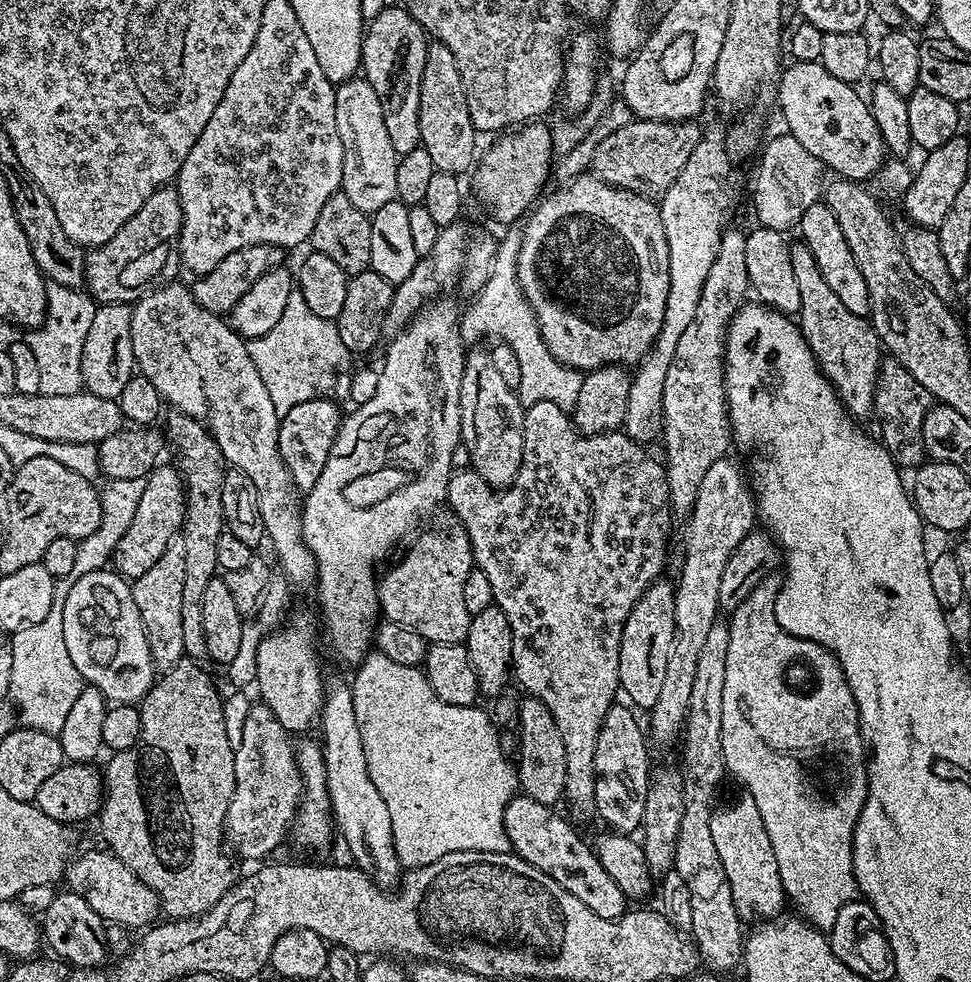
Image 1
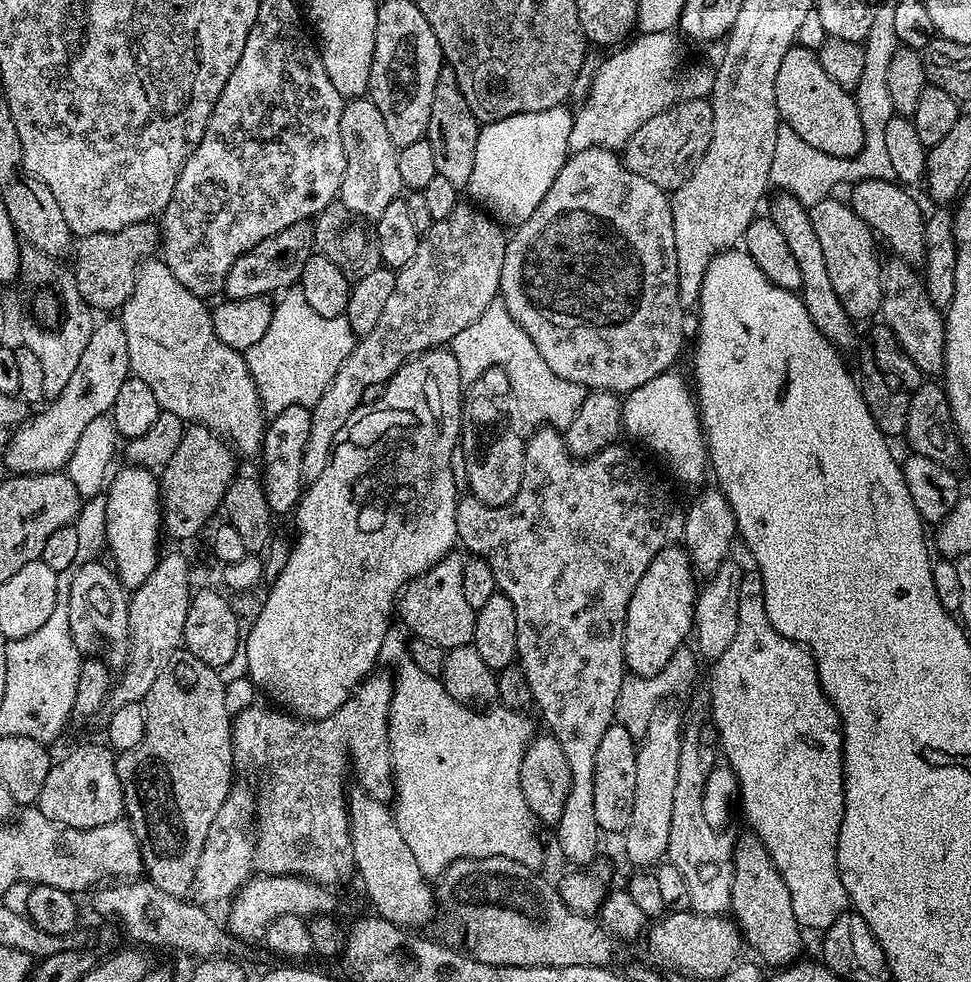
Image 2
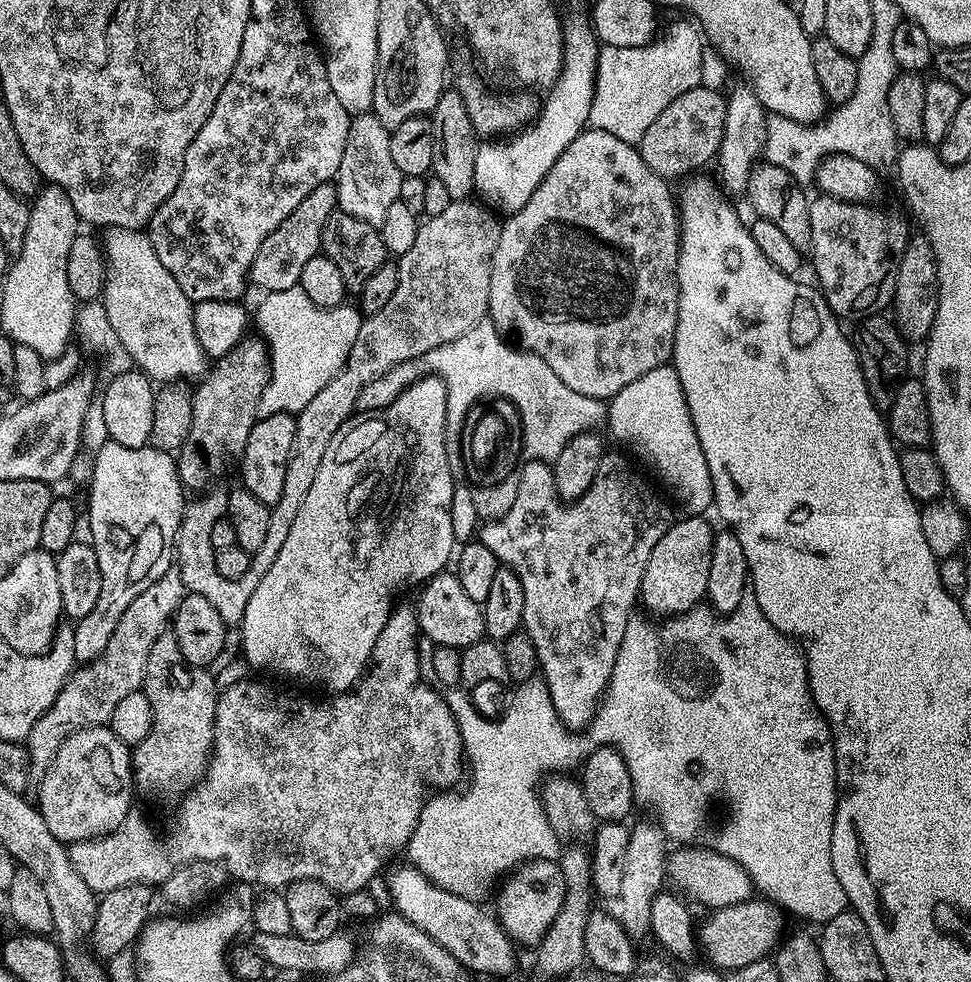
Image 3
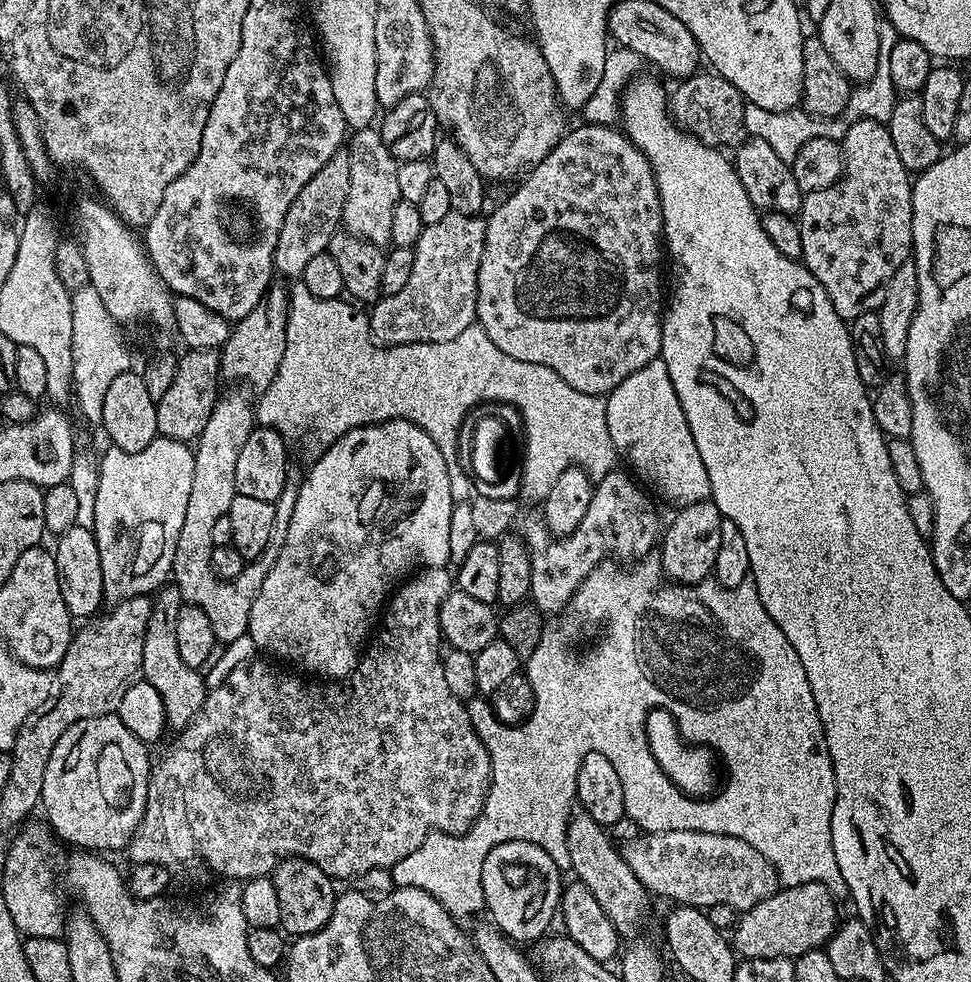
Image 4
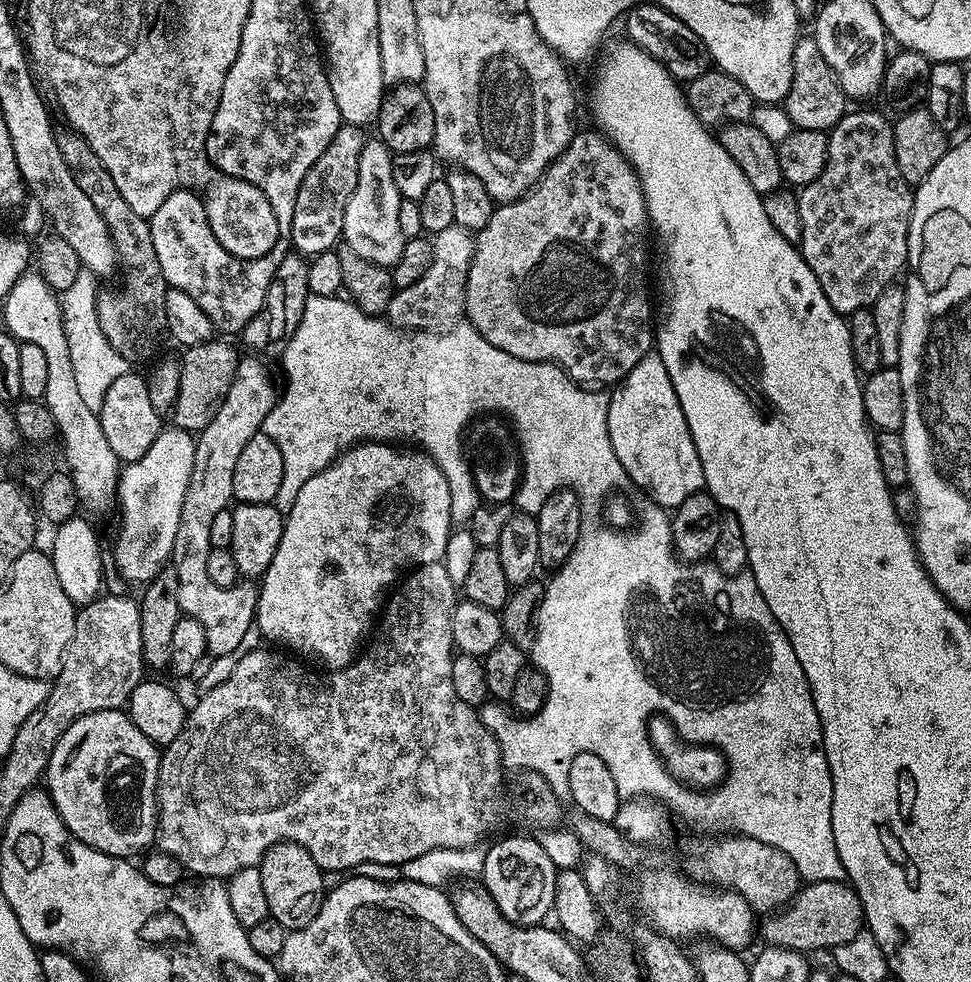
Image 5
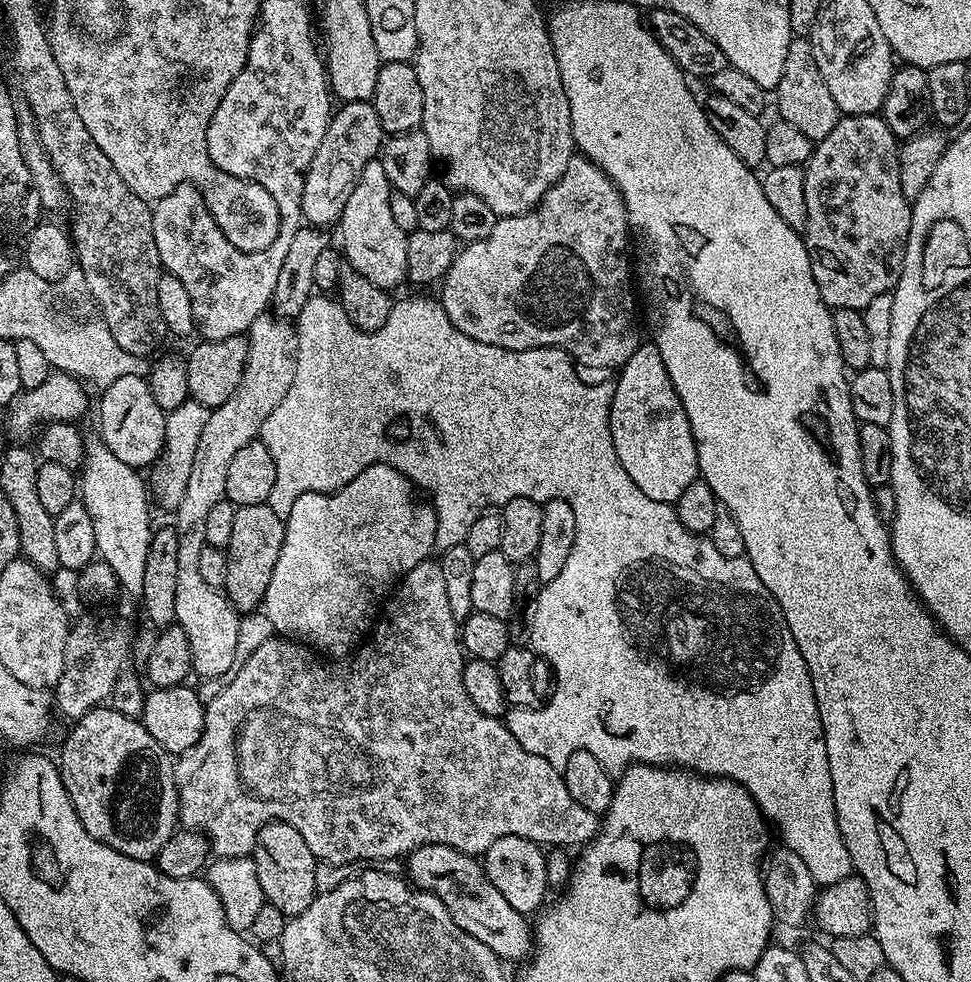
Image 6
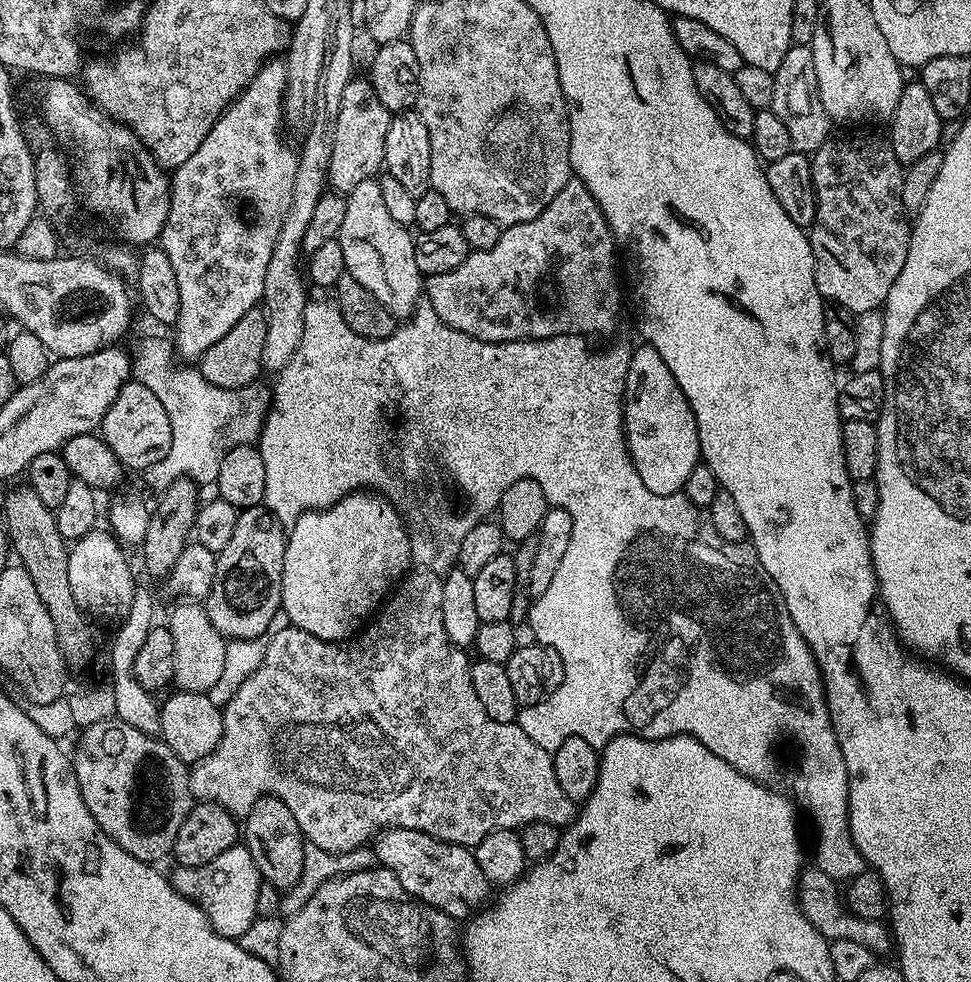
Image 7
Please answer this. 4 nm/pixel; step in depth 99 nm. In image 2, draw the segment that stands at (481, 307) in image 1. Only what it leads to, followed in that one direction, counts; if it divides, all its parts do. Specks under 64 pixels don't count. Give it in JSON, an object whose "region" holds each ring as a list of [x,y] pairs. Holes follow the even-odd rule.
{"region":[[[495,302],[486,307],[480,318],[475,319],[466,330],[461,330],[450,343],[450,350],[454,358],[458,358],[458,370],[461,381],[476,380],[483,372],[488,372],[491,368],[500,367],[508,375],[508,384],[512,387],[512,392],[516,395],[516,404],[520,407],[520,416],[531,426],[547,426],[557,430],[563,430],[570,426],[574,414],[582,406],[586,389],[574,382],[566,382],[566,378],[558,378],[550,366],[542,359],[542,354],[538,354],[538,346],[530,342],[530,334],[510,318],[503,302]]]}

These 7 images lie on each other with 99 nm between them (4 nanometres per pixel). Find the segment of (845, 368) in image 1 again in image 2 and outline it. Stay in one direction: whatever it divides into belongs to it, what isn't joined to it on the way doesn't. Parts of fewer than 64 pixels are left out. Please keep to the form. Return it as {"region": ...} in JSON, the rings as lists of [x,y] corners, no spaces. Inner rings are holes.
{"region":[[[777,191],[775,195],[767,215],[774,222],[774,226],[778,226],[780,233],[786,237],[790,251],[793,252],[794,259],[798,262],[798,270],[802,274],[802,286],[798,290],[798,295],[804,301],[810,318],[822,330],[824,337],[832,341],[837,348],[847,350],[852,343],[853,345],[857,343],[858,332],[856,336],[855,330],[852,329],[854,321],[846,314],[842,302],[838,302],[838,294],[834,294],[834,285],[830,283],[830,274],[826,274],[826,258],[822,255],[822,245],[818,243],[818,234],[814,234],[809,209],[789,192]]]}

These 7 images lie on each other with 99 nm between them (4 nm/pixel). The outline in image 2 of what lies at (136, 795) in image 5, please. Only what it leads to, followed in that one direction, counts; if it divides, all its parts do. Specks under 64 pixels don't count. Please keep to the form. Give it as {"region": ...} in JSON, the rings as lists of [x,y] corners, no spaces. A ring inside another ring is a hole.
{"region":[[[107,743],[84,744],[81,748],[73,750],[69,756],[64,756],[53,763],[50,774],[46,774],[46,782],[42,782],[38,807],[42,814],[46,814],[48,820],[58,822],[62,826],[71,828],[93,828],[114,822],[125,815],[124,791],[118,778],[116,769],[116,756],[113,749]]]}

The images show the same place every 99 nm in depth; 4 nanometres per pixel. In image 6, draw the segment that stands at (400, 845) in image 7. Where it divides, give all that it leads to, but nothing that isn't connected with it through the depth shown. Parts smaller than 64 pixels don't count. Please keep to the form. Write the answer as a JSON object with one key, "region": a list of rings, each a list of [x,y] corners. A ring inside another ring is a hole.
{"region":[[[427,844],[408,853],[406,863],[407,879],[423,892],[434,894],[434,898],[446,906],[450,918],[454,918],[454,922],[458,922],[458,926],[466,930],[470,938],[478,938],[482,946],[490,946],[490,950],[501,961],[523,961],[531,953],[534,947],[534,928],[529,917],[514,910],[514,906],[502,898],[498,886],[490,882],[484,873],[483,863],[477,857],[468,856],[462,850],[445,844]]]}

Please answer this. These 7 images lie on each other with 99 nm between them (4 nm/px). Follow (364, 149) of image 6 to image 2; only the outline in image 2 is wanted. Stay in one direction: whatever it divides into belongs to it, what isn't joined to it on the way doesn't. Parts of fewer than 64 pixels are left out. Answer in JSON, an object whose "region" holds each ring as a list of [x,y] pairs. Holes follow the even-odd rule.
{"region":[[[302,220],[292,226],[286,226],[278,234],[258,242],[234,266],[230,266],[230,274],[226,274],[226,282],[222,289],[223,295],[230,300],[254,298],[265,294],[283,293],[299,281],[302,266],[314,254],[314,228],[307,220]]]}

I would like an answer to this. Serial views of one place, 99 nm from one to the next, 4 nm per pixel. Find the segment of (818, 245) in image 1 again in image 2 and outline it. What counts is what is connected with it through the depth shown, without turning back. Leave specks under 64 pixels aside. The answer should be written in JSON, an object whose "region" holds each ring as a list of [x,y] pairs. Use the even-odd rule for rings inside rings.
{"region":[[[837,198],[820,200],[811,205],[810,215],[814,234],[818,234],[818,243],[822,245],[822,255],[826,258],[826,274],[830,274],[830,283],[834,285],[834,294],[853,321],[860,322],[867,316],[877,315],[884,300],[884,274],[882,260],[876,253],[877,237],[858,214],[844,201]]]}

